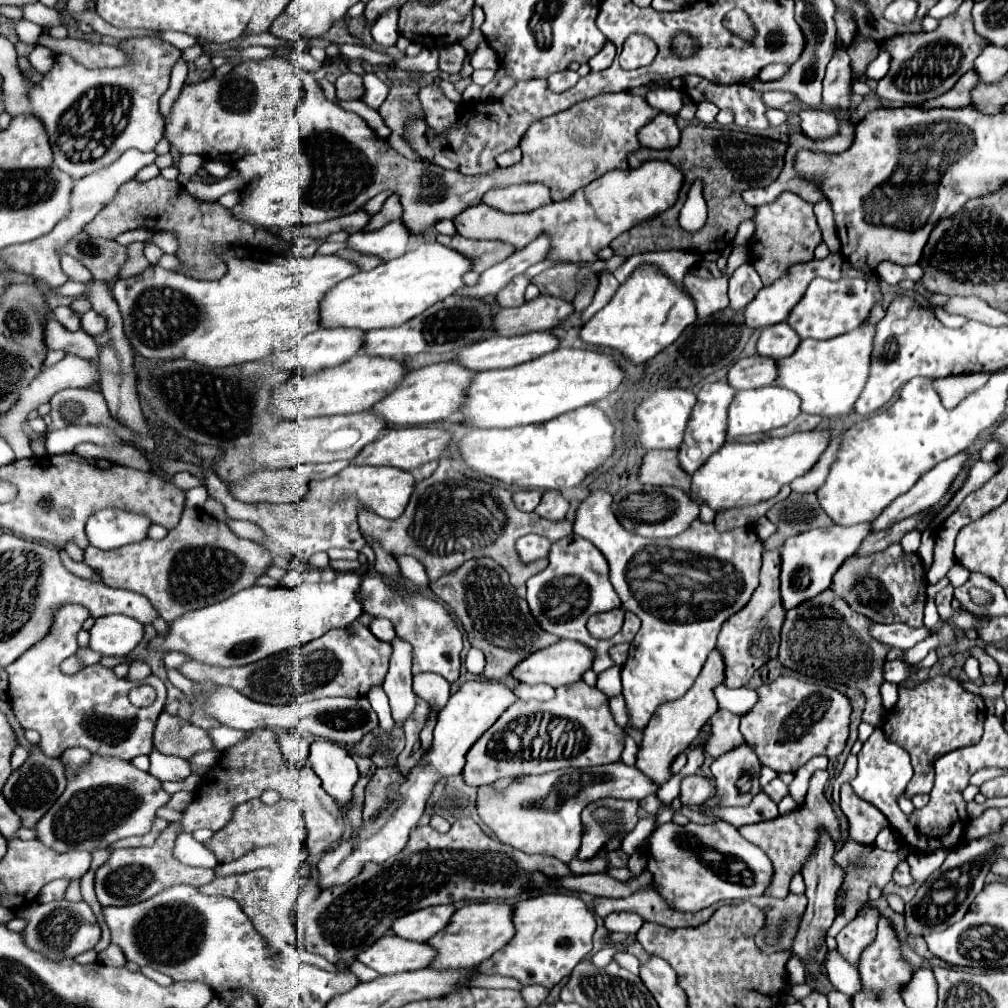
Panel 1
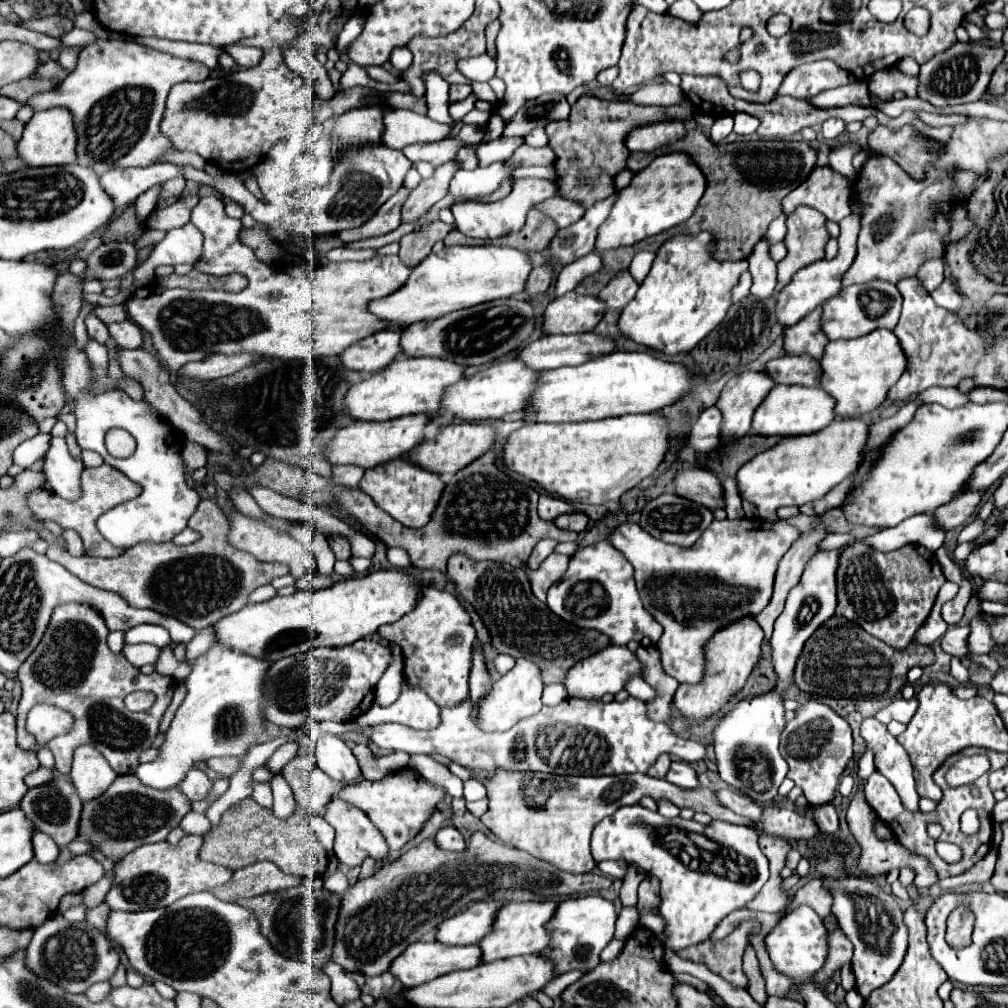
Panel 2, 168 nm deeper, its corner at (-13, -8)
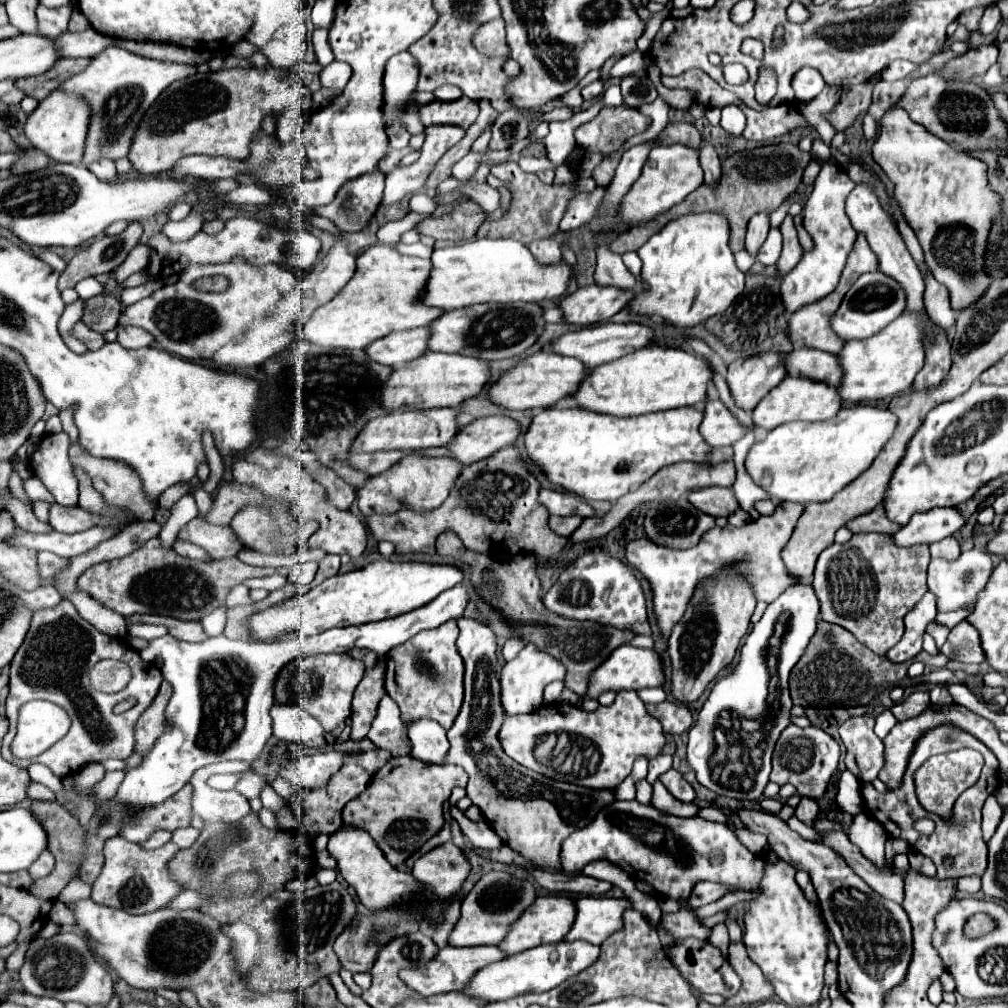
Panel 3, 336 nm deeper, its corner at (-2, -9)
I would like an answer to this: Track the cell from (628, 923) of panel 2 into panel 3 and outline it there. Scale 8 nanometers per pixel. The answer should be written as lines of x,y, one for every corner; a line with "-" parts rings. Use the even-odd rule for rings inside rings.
562,940
562,942
552,942
544,946
536,946
534,950
524,950
520,954
512,954
500,962
494,962
486,968
482,968
472,980
464,994
470,994
474,998
482,998
488,1002
498,1002
498,1000
508,1000
520,994
530,994
530,992
546,992
556,986
560,986
564,980
572,978
574,974
580,974
588,966
592,966
598,960
600,946
594,946
584,940

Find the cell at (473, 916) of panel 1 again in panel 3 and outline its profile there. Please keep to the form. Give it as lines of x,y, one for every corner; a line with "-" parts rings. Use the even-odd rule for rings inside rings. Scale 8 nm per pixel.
558,894
538,896
534,906
530,906
530,910
526,910
526,914
518,918
518,922
510,928
508,938
502,944
498,944
498,948
502,948
502,952
506,954
518,954
522,950
528,950
546,942
558,942
570,932
574,918
576,918
576,904
572,896
558,896

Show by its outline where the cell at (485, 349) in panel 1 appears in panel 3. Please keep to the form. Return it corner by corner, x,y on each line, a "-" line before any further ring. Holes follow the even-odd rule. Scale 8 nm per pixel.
606,322
594,328
584,328
578,332
568,332
562,338
552,342
552,350
556,354
562,356
574,356
578,360
582,360
584,364
588,364
590,368
596,368
600,364
612,362
616,358
622,358
630,352
636,352
648,344
654,342
654,328
646,326
646,324
638,324
638,322
626,322
626,324
614,324
614,322

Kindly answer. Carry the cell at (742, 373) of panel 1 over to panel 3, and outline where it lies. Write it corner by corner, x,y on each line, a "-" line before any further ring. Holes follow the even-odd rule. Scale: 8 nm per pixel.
814,348
792,350
786,354
786,368
790,376
804,376
832,386
842,382
842,364
838,354
828,354

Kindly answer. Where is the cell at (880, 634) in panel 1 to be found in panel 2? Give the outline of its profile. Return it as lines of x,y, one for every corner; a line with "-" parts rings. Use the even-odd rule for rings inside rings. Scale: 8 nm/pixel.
949,627
947,633
939,639
939,647
941,651
949,653
949,655
955,655
955,657
961,657
965,655
965,637
969,635
969,627

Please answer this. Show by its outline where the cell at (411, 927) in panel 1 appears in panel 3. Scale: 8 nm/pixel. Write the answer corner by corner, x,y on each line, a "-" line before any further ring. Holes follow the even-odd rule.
504,870
484,874
462,900
462,914
450,934
448,944
450,946
484,946
484,944
498,946
506,938
510,926
524,914
524,910
528,910
534,904
534,898
536,898
536,888
522,874
510,874

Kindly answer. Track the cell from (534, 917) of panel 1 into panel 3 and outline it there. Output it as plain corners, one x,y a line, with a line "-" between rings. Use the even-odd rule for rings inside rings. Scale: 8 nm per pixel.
582,896
576,898
578,914
576,922
566,934
566,940
586,940
592,944
602,944
610,934
624,926
624,912
632,908
628,898
608,898
608,896

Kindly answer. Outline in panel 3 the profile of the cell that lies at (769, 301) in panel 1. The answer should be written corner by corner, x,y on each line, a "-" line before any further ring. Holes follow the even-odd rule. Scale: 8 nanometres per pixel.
810,150
810,156
812,156
812,160
820,162
820,174
814,182
814,190
804,208
804,228
814,240
814,248
810,252
804,252
802,260
782,278
782,302
784,302
788,314
800,310
806,304
812,304
812,302
824,298
838,286
840,274
846,266
846,258
852,252
854,242
856,242
856,230
852,228
852,224
844,212
844,202
846,202
854,182
848,178
848,174
842,166
820,160
814,154
814,150

